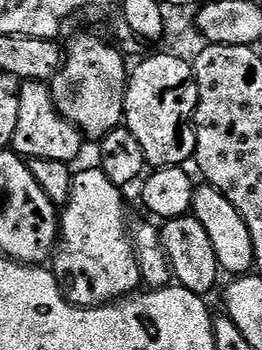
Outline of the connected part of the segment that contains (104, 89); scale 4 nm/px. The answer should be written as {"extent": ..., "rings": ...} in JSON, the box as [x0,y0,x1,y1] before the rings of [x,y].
{"extent":[50,32,130,142],"rings":[[[80,32],[68,48],[63,49],[62,63],[56,70],[56,75],[50,81],[50,89],[56,112],[61,118],[70,121],[85,137],[100,142],[124,124],[124,95],[128,89],[128,77],[130,75],[129,65],[124,65],[125,53],[121,52],[115,43],[103,40],[100,36],[91,36],[88,32]]]}

